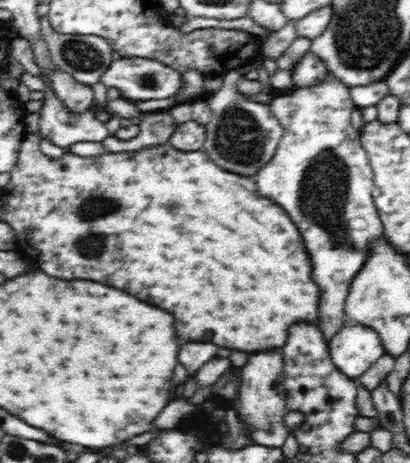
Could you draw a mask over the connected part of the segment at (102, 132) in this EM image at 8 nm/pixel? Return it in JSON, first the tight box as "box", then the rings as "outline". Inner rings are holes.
{"box":[38,80,110,148],"outline":[[[46,80],[44,85],[45,108],[38,115],[42,138],[49,139],[58,147],[66,148],[82,141],[104,141],[110,136],[108,124],[98,120],[92,110],[86,110],[84,113],[68,111],[52,92],[52,84]]]}

